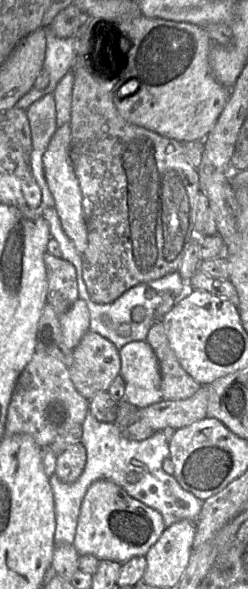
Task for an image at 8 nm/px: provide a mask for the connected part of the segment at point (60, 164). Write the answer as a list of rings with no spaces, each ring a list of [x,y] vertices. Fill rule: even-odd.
[[[70,124],[57,127],[43,155],[43,168],[62,228],[77,251],[83,255],[88,245],[88,230],[83,212],[82,192],[70,157],[70,134]]]

